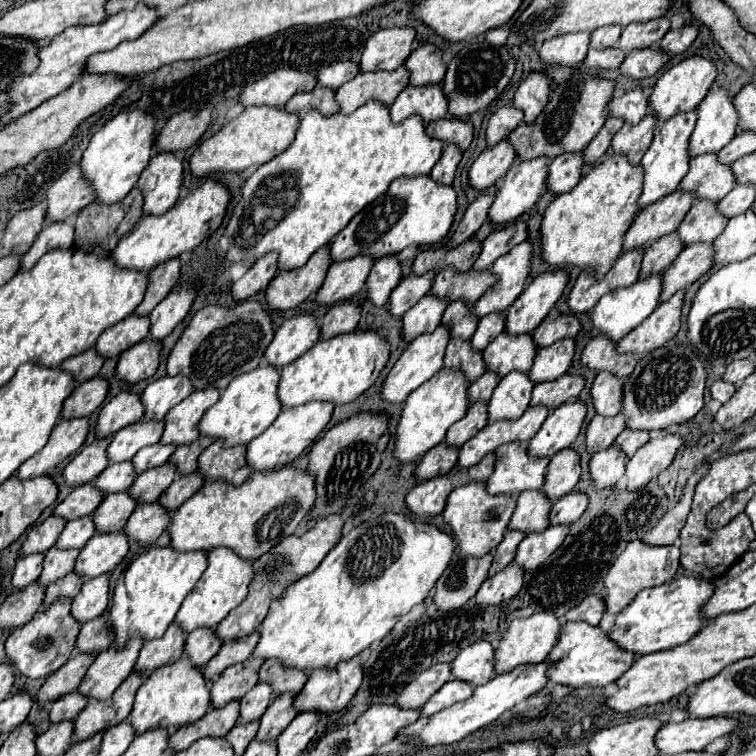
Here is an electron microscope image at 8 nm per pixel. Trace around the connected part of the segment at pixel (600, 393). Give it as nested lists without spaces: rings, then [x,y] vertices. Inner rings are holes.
[[[602,371],[596,375],[590,393],[592,393],[592,405],[598,415],[612,417],[612,415],[620,413],[622,387],[624,387],[624,381],[616,379],[616,375],[610,371]]]

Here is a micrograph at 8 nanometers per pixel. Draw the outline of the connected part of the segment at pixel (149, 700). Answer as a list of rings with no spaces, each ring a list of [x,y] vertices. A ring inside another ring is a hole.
[[[182,655],[182,657],[186,657],[186,659],[178,659],[170,665],[162,665],[162,669],[158,669],[158,671],[152,671],[146,677],[146,681],[140,685],[140,689],[136,693],[134,709],[130,713],[130,723],[134,725],[136,733],[144,733],[144,731],[154,729],[154,727],[166,727],[166,729],[174,731],[176,727],[182,727],[186,723],[194,723],[198,717],[202,717],[210,709],[210,689],[206,685],[206,679],[204,679],[200,667],[192,665],[188,655]]]

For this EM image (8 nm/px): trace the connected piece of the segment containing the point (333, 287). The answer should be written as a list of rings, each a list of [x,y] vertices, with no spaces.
[[[358,255],[358,259],[332,263],[324,285],[316,293],[316,301],[324,305],[332,305],[354,297],[364,287],[374,261],[376,259],[366,259],[366,255]]]

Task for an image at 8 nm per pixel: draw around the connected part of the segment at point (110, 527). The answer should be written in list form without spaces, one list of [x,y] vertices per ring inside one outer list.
[[[128,491],[110,493],[102,501],[102,505],[92,513],[94,523],[96,523],[96,531],[98,533],[122,531],[128,517],[136,509],[136,505],[138,505],[138,501],[134,501],[134,497],[128,495]]]

